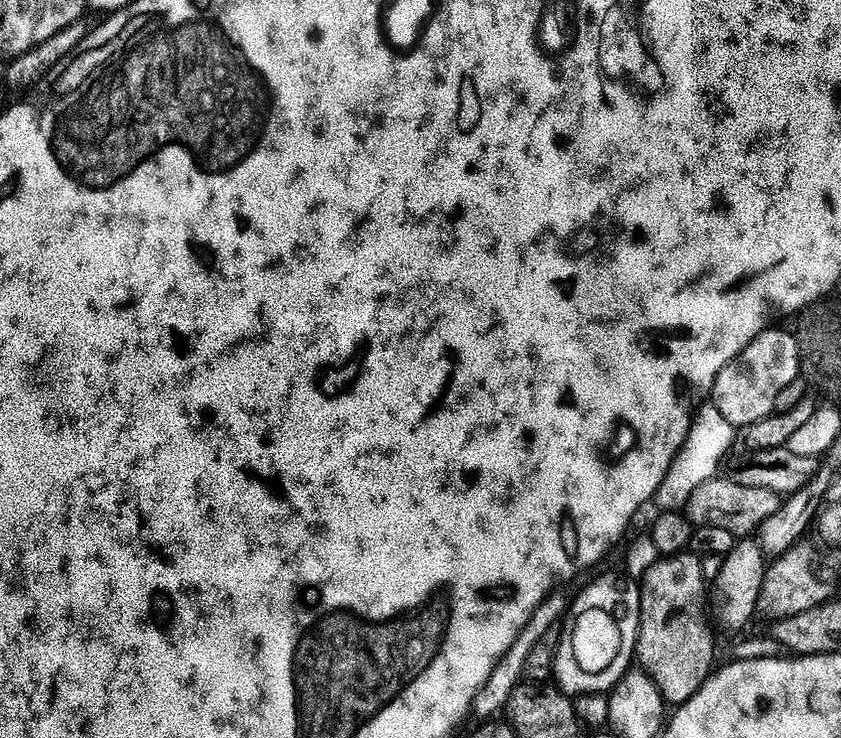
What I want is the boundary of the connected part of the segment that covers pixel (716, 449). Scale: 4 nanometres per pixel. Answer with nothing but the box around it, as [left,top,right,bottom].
[660,402,737,509]

